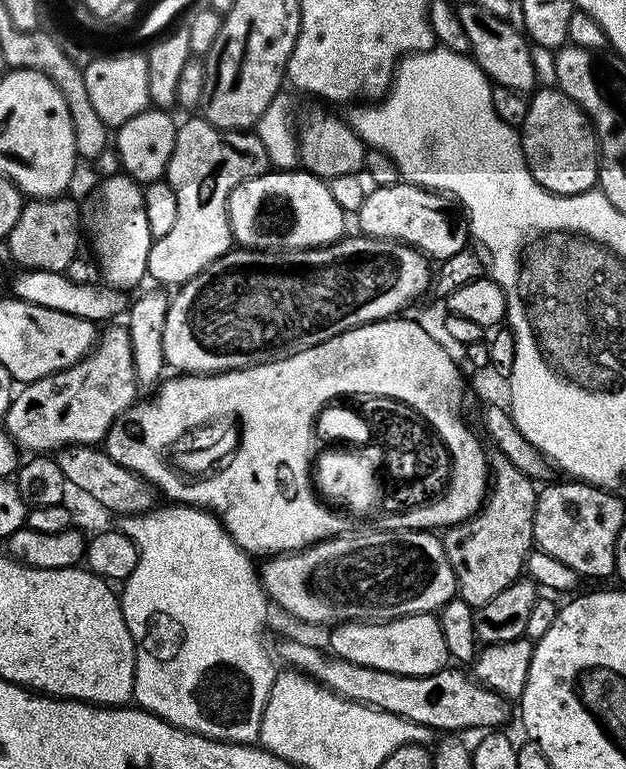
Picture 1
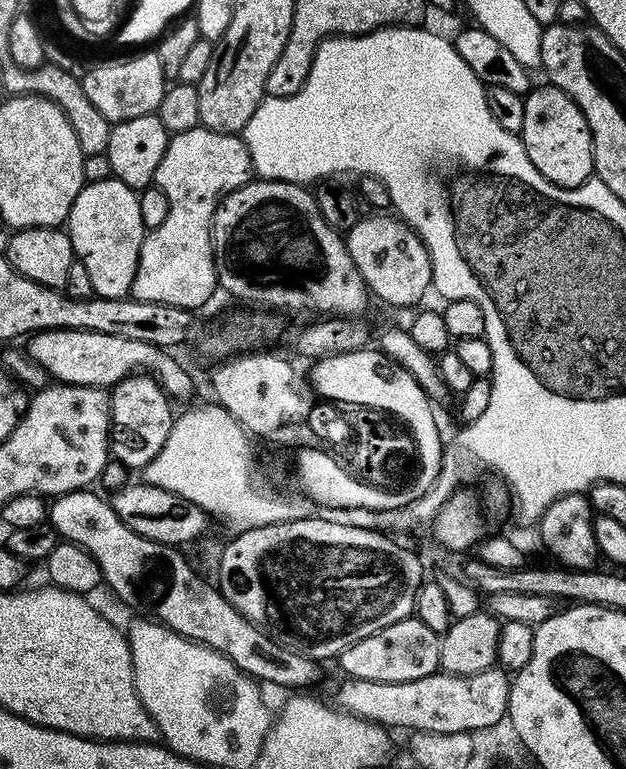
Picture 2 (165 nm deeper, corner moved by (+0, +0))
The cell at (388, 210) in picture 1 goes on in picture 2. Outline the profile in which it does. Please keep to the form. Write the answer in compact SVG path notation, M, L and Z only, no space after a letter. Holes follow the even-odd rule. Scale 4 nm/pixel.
M392 214L368 215L346 234L350 258L375 299L377 296L396 308L408 308L432 288L430 254L420 235L403 220Z

